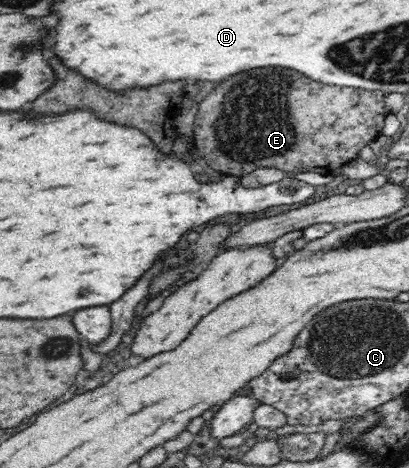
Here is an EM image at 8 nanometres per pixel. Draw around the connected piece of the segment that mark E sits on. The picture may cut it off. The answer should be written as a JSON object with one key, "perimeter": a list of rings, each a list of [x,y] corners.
{"perimeter":[[[266,67],[266,69],[252,69],[252,71],[244,71],[234,75],[228,81],[222,81],[210,95],[204,97],[204,101],[200,101],[200,109],[196,113],[196,121],[194,121],[194,137],[193,143],[197,153],[204,158],[204,161],[214,171],[218,171],[223,175],[244,175],[258,169],[259,167],[278,168],[284,172],[290,173],[310,173],[318,172],[322,175],[336,173],[336,170],[348,161],[358,158],[358,152],[362,147],[368,145],[373,139],[377,139],[382,133],[384,127],[384,118],[387,116],[387,107],[383,101],[385,93],[380,90],[366,90],[357,87],[346,86],[330,86],[322,85],[322,83],[314,83],[312,79],[306,79],[302,73],[298,71],[290,71],[290,69],[282,69],[282,67]]]}

